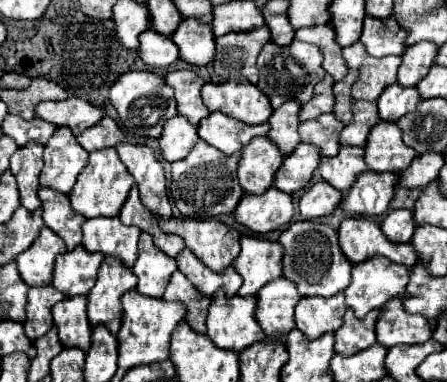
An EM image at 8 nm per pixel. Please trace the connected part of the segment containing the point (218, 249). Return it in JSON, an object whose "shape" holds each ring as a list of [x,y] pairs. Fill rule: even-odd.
{"shape":[[[159,219],[167,233],[183,237],[185,245],[213,271],[223,271],[239,255],[241,233],[217,219]]]}

